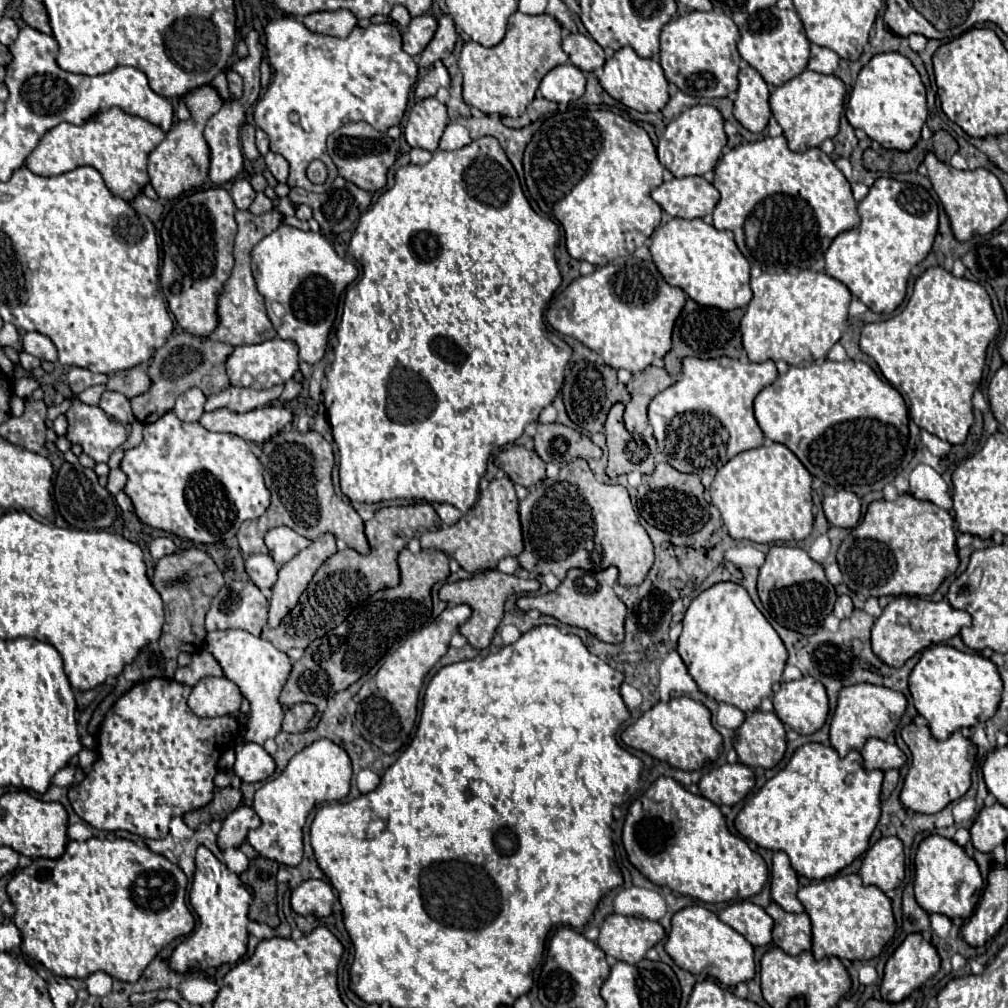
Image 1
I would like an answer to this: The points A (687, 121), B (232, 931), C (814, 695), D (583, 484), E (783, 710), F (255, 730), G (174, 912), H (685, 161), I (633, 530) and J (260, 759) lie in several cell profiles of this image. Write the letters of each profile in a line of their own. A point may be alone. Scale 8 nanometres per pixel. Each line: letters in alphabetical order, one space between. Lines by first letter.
A H
B
C E
D I
F
G
J

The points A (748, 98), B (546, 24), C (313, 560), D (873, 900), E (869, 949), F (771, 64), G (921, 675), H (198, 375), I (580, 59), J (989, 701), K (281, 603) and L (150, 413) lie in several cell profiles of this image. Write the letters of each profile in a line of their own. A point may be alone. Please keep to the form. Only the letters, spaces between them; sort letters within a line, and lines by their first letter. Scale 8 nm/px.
A
B
C K
D E
F
G J
H L
I

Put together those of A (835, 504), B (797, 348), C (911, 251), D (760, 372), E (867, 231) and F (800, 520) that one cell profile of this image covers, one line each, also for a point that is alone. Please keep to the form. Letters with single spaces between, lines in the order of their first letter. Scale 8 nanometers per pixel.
A
B
C E
D
F

